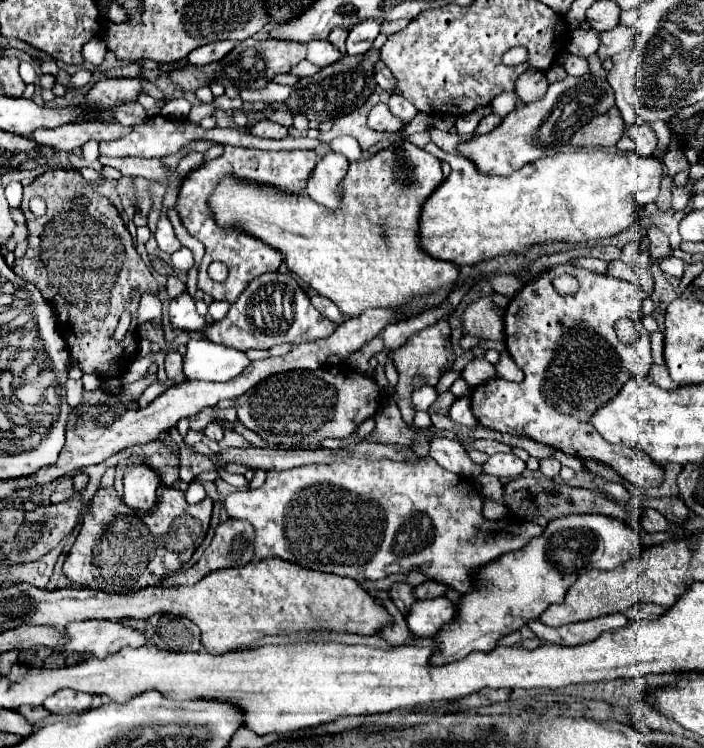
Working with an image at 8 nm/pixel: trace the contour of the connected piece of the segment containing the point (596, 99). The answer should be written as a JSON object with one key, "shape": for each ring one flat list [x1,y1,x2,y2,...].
{"shape":[[592,73,582,77,568,75,564,81,552,83,542,99,516,105,516,109,504,117,496,131,490,131,488,135,476,135,468,143,460,143,458,151,460,155,472,159,472,163,488,175,508,175,514,169,540,159,542,149,558,153,560,147,568,145,570,135,576,129,586,125,592,117,606,113,610,107,614,107,614,91,608,79,594,77]]}

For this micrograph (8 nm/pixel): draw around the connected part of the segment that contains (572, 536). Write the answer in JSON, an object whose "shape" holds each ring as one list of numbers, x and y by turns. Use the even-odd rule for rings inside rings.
{"shape":[[570,515,564,519,554,519,542,533,542,537,532,539,532,543,526,549,506,553,490,567,482,567,476,575,476,585,472,593,462,595,460,599,460,615,456,621,450,623,438,637,438,651,430,659,430,663,442,665,452,663,458,659,464,659,472,651,492,651,500,637,518,631,522,625,526,625,532,619,538,619,552,603,562,603,568,587,578,579,578,575,590,569,614,569,620,563,640,555,640,535,628,527,626,523,606,517,606,515]]}

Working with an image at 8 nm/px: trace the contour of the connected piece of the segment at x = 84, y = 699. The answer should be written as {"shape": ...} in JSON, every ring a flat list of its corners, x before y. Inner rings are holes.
{"shape":[[62,689,50,695,44,701,44,707,54,715,64,715,72,711,86,711,92,707,92,695,90,693,78,693,74,689]]}

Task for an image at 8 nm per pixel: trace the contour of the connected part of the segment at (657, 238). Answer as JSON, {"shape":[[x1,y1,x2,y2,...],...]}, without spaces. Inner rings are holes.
{"shape":[[650,229,648,231,648,239,650,239,650,261,654,265,660,265,664,259,668,259,672,255,672,247,670,247,670,241,668,237,660,231,660,229]]}

